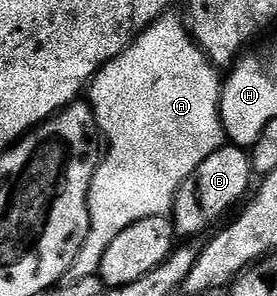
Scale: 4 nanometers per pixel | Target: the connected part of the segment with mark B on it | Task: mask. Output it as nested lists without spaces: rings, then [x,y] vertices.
[[[232,144],[220,146],[218,150],[211,152],[211,156],[207,156],[207,160],[203,160],[203,164],[199,164],[199,168],[195,168],[193,175],[181,185],[171,211],[174,231],[180,237],[182,234],[185,237],[182,239],[185,240],[193,240],[189,238],[195,237],[196,234],[208,235],[218,225],[216,222],[232,206],[240,207],[246,201],[254,185],[253,181],[255,182],[255,175],[250,151]]]

